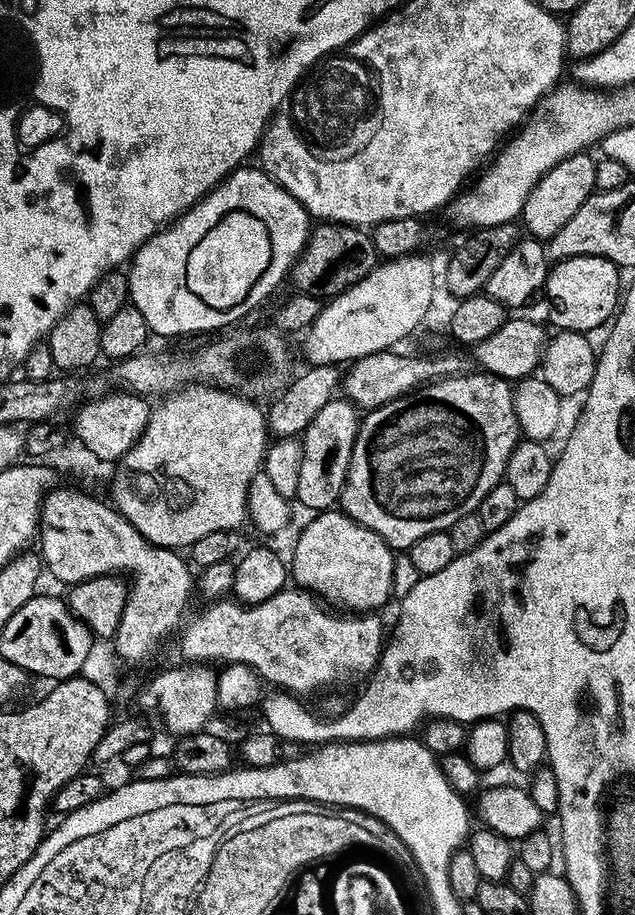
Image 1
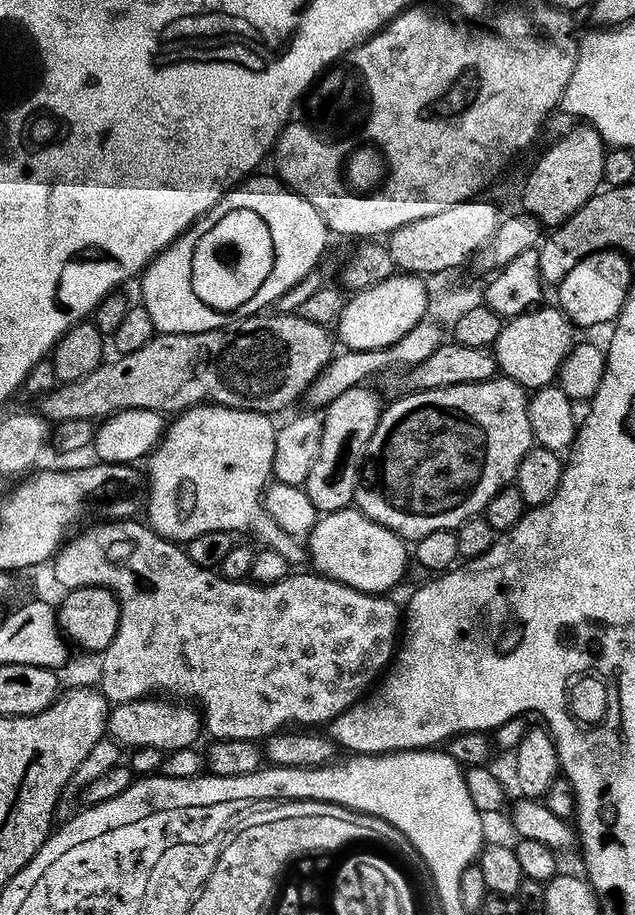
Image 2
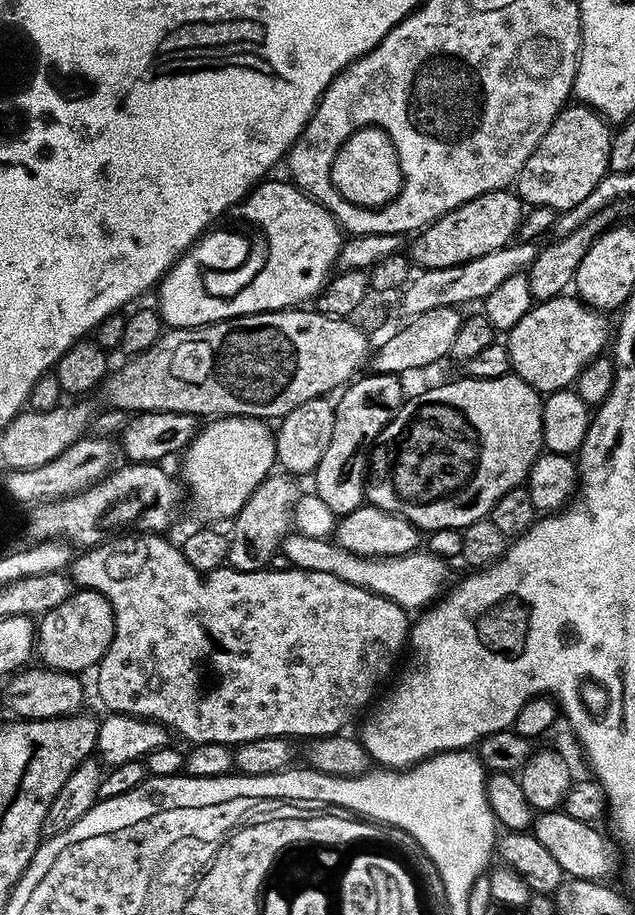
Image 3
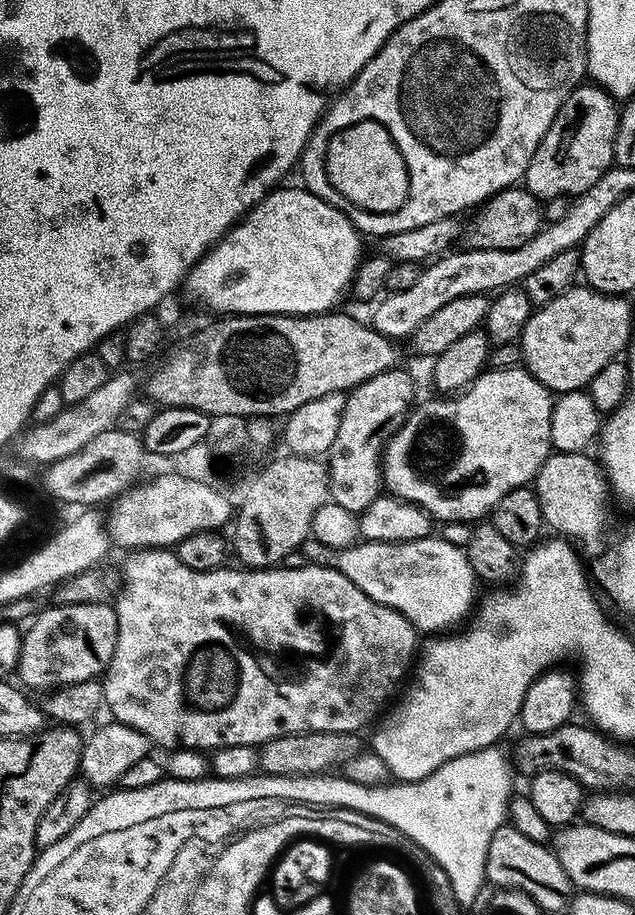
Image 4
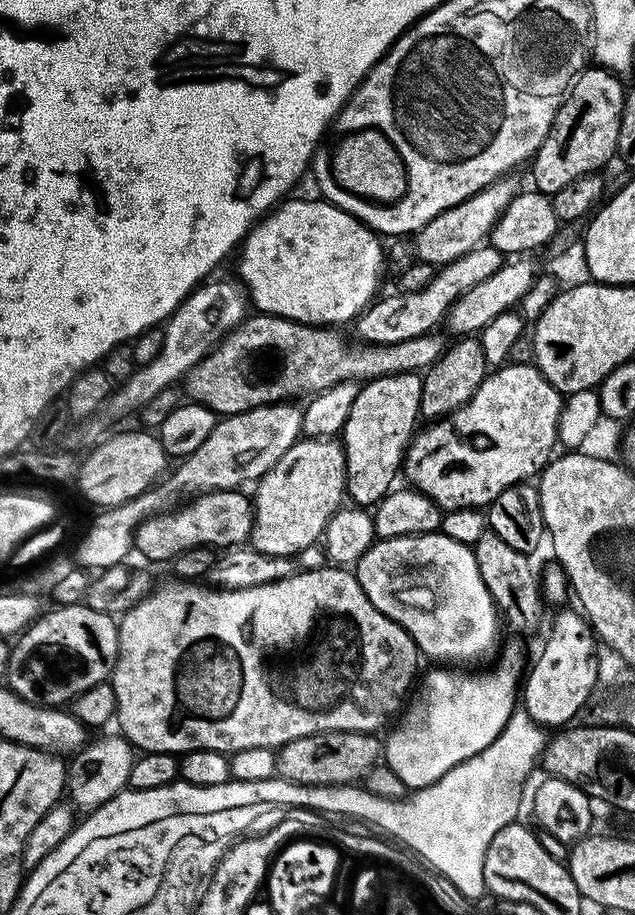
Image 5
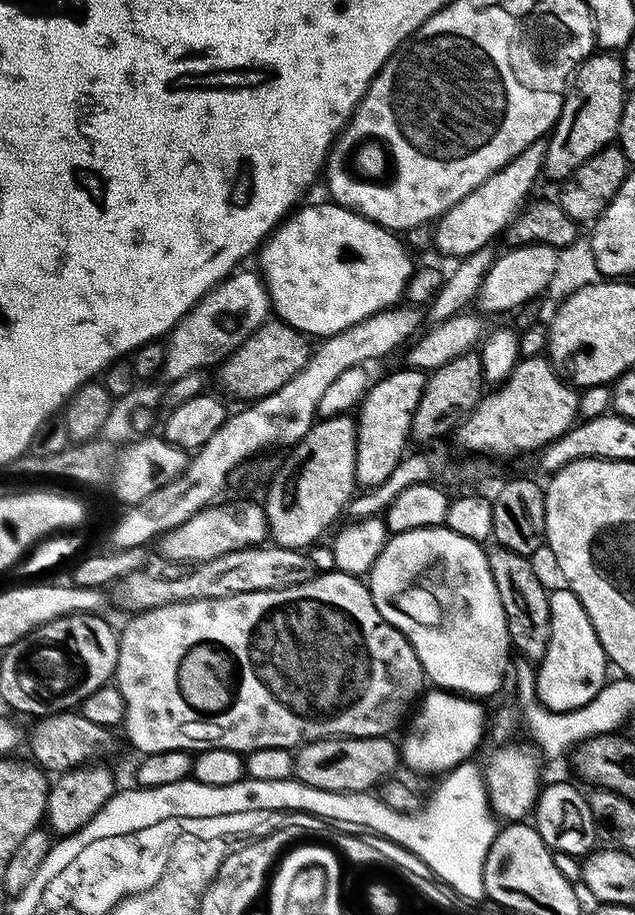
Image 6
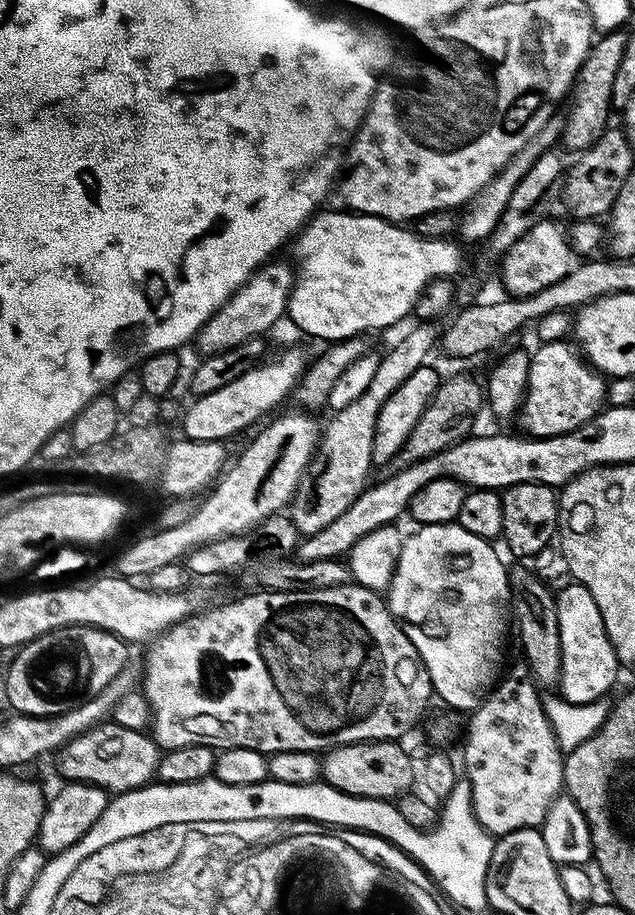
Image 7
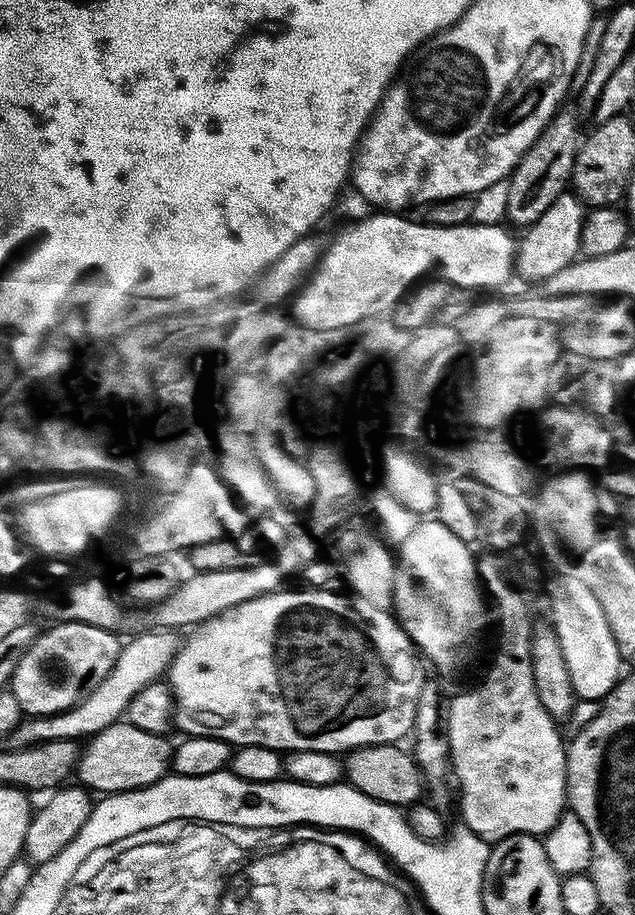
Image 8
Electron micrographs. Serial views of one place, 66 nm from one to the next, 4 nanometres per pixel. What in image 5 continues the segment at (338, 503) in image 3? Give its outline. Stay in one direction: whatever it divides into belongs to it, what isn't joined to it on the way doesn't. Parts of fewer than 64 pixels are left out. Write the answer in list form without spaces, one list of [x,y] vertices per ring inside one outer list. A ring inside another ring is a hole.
[[[417,373],[378,376],[361,387],[342,433],[346,462],[346,496],[353,505],[375,506],[393,491],[392,484],[404,463],[404,453],[417,431],[423,382]],[[369,504],[369,505],[368,505]]]

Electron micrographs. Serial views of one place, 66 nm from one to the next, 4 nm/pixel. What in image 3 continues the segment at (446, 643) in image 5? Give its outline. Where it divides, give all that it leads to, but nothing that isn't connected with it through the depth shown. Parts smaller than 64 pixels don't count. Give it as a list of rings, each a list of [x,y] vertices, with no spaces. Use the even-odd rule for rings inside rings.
[[[289,534],[280,544],[280,552],[288,556],[294,568],[334,574],[354,586],[392,600],[405,610],[423,610],[435,604],[449,583],[449,561],[427,550],[407,552],[405,556],[358,556],[328,538],[315,540],[309,536]]]

